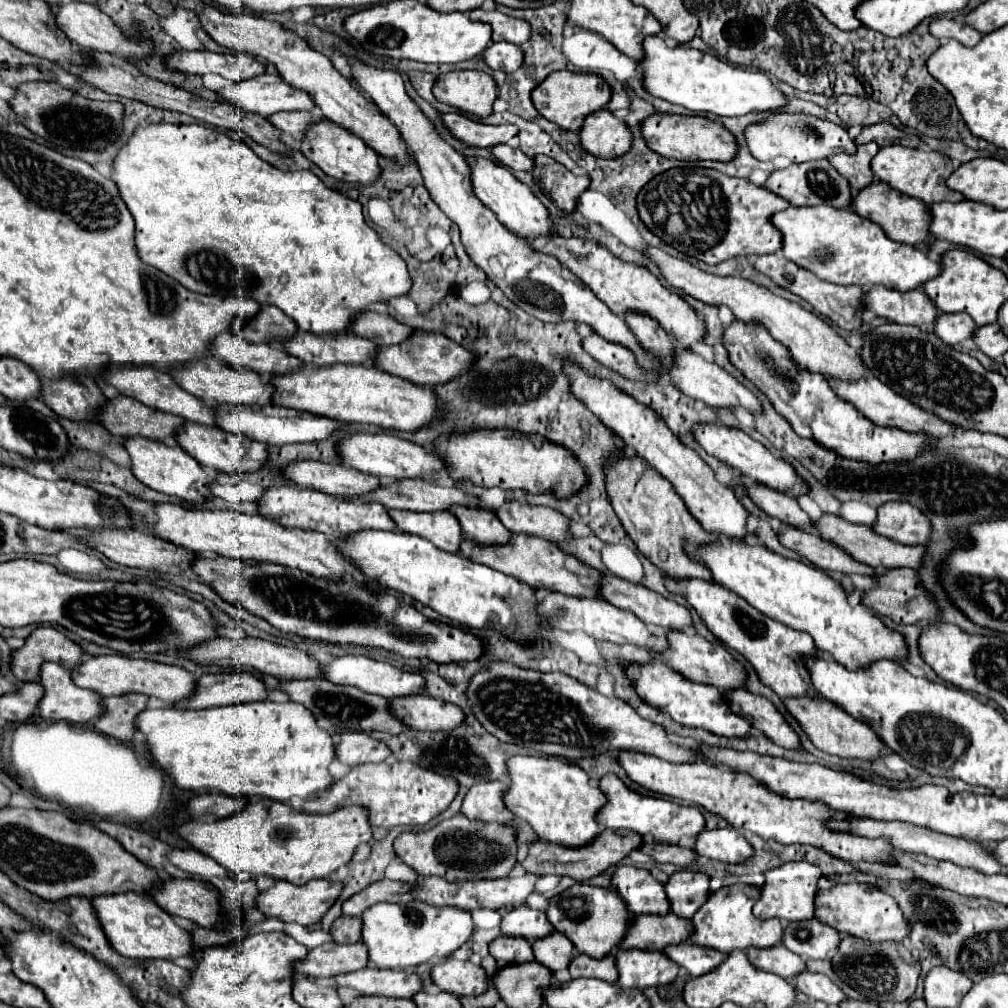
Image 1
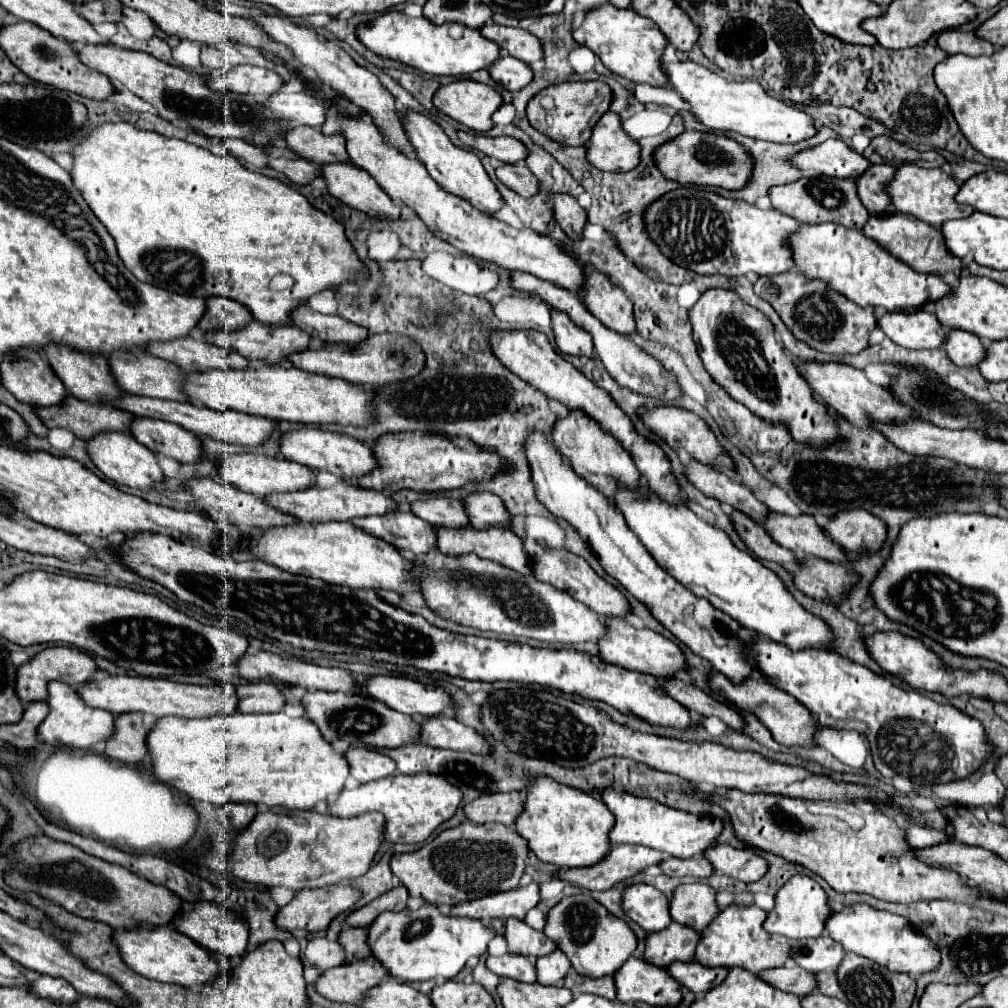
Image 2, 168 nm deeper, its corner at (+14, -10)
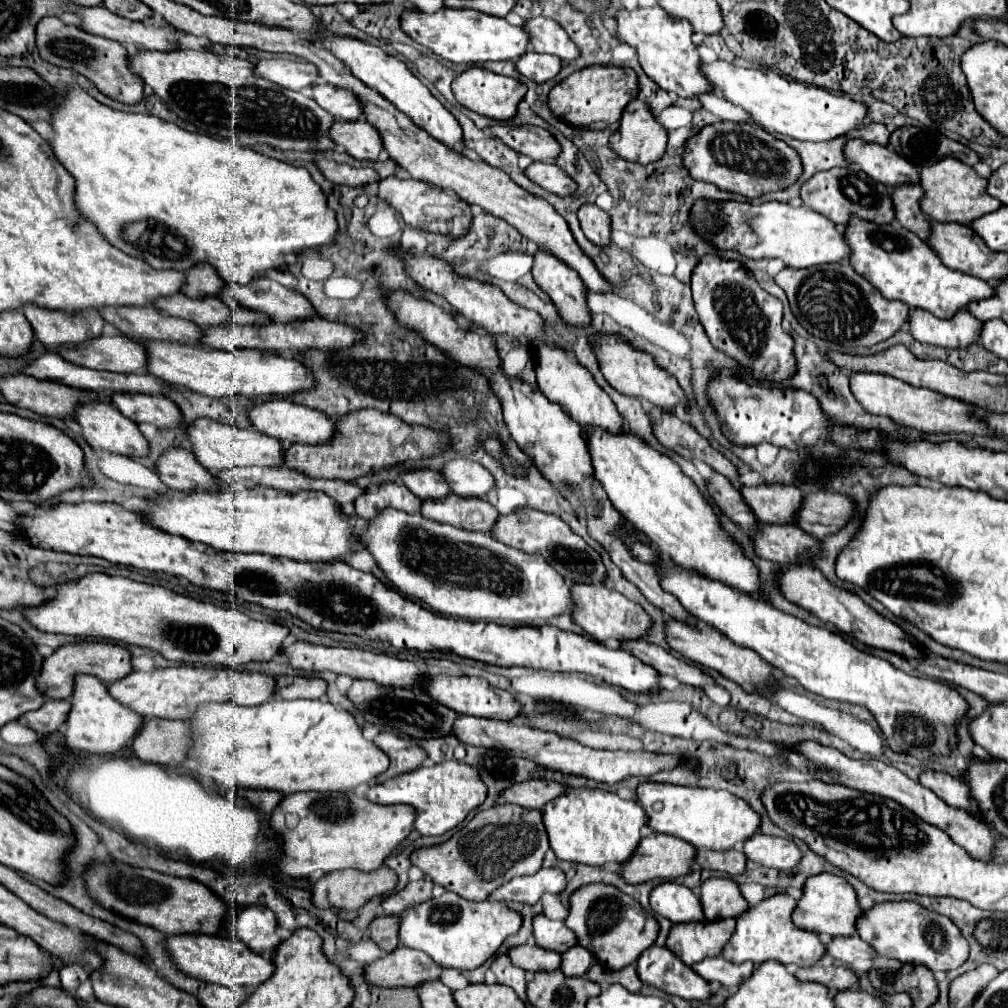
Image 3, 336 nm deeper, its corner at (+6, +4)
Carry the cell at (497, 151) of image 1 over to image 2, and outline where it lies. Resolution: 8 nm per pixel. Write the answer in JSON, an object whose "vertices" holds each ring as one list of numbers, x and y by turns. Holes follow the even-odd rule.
{"vertices":[[507,164,505,168,497,170,497,178,525,198,531,198,539,192,539,180,525,164]]}

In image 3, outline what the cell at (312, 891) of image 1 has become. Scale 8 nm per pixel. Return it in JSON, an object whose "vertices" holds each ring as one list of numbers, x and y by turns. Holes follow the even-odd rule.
{"vertices":[[381,866,375,872,361,872,361,870,337,870,337,872,329,872,323,878,319,878,315,882,315,888,311,892,311,902,315,908,321,910,359,910,371,896,379,896,385,894,389,890,393,890,397,884,397,876,393,870,389,870,387,866]]}

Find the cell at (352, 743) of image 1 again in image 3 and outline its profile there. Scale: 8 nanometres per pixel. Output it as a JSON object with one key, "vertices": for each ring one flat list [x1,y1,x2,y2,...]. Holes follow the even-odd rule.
{"vertices":[[381,732,373,742,389,756,391,762,389,768,375,778,377,782,385,782,387,778,411,772,425,760,425,750,415,740,399,738,393,732]]}

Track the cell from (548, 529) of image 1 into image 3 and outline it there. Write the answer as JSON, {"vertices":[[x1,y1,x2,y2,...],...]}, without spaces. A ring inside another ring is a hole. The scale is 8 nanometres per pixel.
{"vertices":[[451,460,443,468,445,480,449,480,451,490,463,498,487,498,487,492,495,488,495,478,477,462]]}

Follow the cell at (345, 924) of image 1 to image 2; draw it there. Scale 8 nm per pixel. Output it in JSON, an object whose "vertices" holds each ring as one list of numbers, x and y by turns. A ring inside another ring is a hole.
{"vertices":[[345,928,341,932,339,942,349,956,349,962,357,962,361,958,371,956,371,950,369,950,369,944,367,944,367,934,369,934,367,928]]}

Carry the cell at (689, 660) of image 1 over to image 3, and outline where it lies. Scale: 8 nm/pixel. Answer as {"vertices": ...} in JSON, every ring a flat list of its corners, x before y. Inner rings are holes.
{"vertices":[[581,584,581,586,573,586,571,592,573,592,573,600,577,600,577,604,579,604,579,608,571,616,595,640,599,640,603,644,611,644,615,648,621,642,647,640,653,620,639,604,627,600,623,594,619,594,615,590,607,590,603,584,599,584,599,586]]}

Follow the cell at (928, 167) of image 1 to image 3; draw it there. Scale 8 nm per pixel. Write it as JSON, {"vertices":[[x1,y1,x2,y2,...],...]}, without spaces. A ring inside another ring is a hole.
{"vertices":[[943,158,931,166,923,166,919,170,919,184,923,188,923,196,919,200,921,210,929,216,931,222,959,222,969,224,971,220,989,214,1001,206,1001,202,985,192,987,180,977,176,975,170,963,164,957,158]]}

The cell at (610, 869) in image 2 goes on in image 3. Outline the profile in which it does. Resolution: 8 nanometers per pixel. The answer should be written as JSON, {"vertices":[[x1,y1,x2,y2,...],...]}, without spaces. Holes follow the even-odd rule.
{"vertices":[[651,832,647,836,641,838,639,846,635,848,635,852,631,854,631,858,623,864,619,864,619,874,625,882,629,884,641,884,647,880,655,880,655,878,677,878,683,876,691,870,691,862,693,862,693,846,685,844,685,840,677,840,675,836,667,836,667,834,657,834]]}

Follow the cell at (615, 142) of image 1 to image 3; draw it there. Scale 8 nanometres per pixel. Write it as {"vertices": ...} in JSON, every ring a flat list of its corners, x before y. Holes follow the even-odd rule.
{"vertices":[[631,100,619,120,619,140,611,142,611,150,629,162,649,164,663,156,667,130,655,122,647,104]]}

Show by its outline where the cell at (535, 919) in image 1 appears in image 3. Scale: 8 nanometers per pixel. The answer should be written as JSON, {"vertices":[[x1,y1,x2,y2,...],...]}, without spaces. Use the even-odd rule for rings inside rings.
{"vertices":[[543,914,533,916,533,936,537,946,553,952,565,952,565,948,577,944,577,938,573,932,569,932,569,928,565,928,561,920,549,920]]}

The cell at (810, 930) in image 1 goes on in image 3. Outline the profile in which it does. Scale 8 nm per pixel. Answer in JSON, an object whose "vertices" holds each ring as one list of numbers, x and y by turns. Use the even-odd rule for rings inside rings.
{"vertices":[[857,934,833,936,831,942,825,944,825,950,837,964,845,964,845,966,851,966,857,958,869,960,875,956,875,950,867,942,863,942]]}

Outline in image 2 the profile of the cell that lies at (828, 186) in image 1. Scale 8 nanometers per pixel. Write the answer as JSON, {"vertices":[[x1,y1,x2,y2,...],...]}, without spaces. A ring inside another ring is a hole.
{"vertices":[[809,176,809,178,799,178,797,182,785,184,785,186,775,186,769,192,769,198,773,206,803,222,803,224,821,224,821,222,835,222,847,228,861,230,869,218,869,212,857,198,857,186,853,180,843,180,843,178,829,178,829,176]]}

